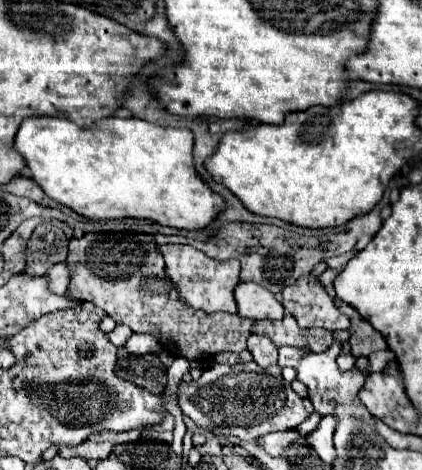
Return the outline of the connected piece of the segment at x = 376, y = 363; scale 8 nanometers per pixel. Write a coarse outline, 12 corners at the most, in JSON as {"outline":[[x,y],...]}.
{"outline":[[375,351],[369,355],[371,373],[383,371],[387,361],[395,359],[395,353]]}

